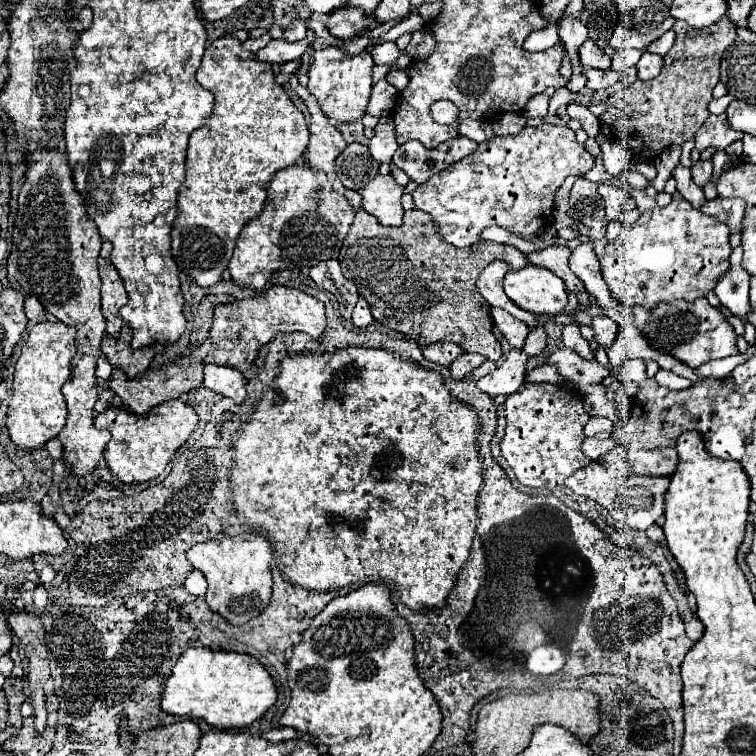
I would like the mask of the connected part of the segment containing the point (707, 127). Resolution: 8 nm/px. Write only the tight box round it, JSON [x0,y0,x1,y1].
[694,116,742,152]

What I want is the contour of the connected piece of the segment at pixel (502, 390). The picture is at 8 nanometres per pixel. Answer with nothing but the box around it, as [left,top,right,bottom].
[478,350,528,396]

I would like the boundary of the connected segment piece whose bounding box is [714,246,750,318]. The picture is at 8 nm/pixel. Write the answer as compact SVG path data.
M741 246L734 248L730 255L730 272L720 278L714 292L720 302L738 318L750 310L750 294L748 294L748 280L750 274L742 268L743 249Z

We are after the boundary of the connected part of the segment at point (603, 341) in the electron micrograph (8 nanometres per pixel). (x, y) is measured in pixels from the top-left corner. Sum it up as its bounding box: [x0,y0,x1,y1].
[592,316,618,350]

